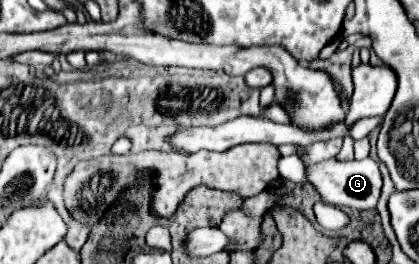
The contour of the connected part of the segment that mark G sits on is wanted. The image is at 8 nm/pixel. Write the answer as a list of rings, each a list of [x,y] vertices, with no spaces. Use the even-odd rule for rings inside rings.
[[[328,158],[322,162],[304,164],[304,168],[306,168],[308,182],[318,191],[323,202],[334,206],[350,206],[356,210],[376,208],[376,202],[380,198],[380,188],[382,188],[382,176],[380,176],[378,164],[372,158],[350,160],[350,162]]]

